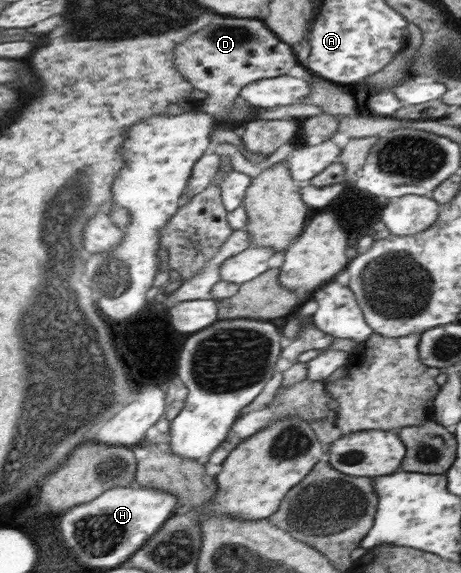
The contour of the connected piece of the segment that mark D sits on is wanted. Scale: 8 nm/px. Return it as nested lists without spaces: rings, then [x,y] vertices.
[[[216,16],[216,20],[210,20],[208,26],[198,32],[192,30],[188,38],[174,46],[172,63],[192,87],[205,92],[210,98],[210,110],[201,111],[212,115],[216,126],[239,133],[244,122],[232,112],[232,101],[240,96],[241,88],[256,80],[284,76],[298,62],[292,47],[280,42],[263,21]]]

